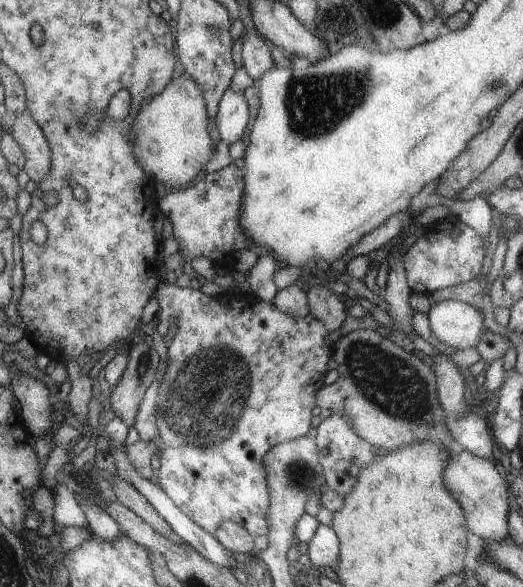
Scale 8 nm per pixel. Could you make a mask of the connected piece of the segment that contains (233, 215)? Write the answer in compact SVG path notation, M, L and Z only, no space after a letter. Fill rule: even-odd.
M231 163L191 183L184 191L171 191L158 197L158 209L172 223L172 238L190 263L195 256L208 257L214 265L224 267L229 253L253 250L255 245L244 236L238 224L238 207L243 193L243 168Z

